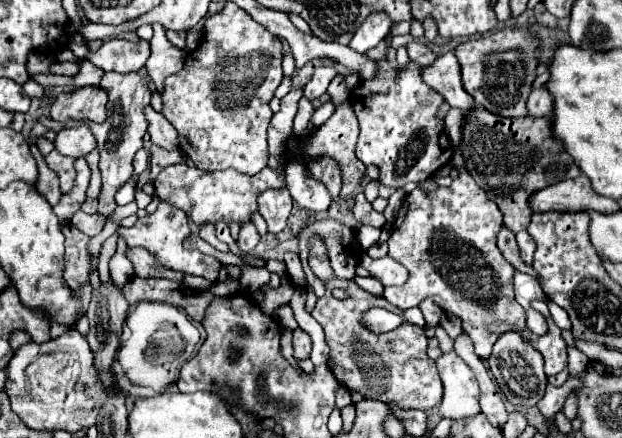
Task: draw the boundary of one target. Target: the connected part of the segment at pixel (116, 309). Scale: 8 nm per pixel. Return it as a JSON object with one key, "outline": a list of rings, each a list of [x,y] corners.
{"outline":[[[99,281],[99,287],[93,289],[91,293],[91,303],[87,307],[87,317],[89,317],[89,335],[87,335],[87,341],[95,353],[95,363],[99,365],[99,369],[103,369],[103,381],[105,383],[111,383],[113,379],[113,373],[109,371],[109,365],[115,361],[115,351],[119,347],[119,337],[121,337],[121,325],[125,323],[125,317],[127,317],[127,309],[129,309],[129,303],[125,301],[123,297],[123,291],[121,287],[117,287],[113,281]]]}

